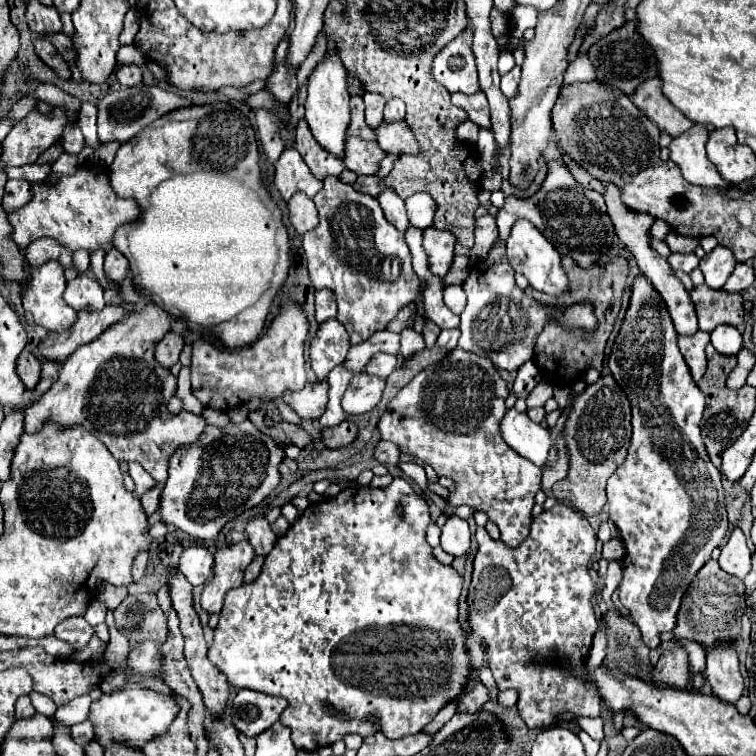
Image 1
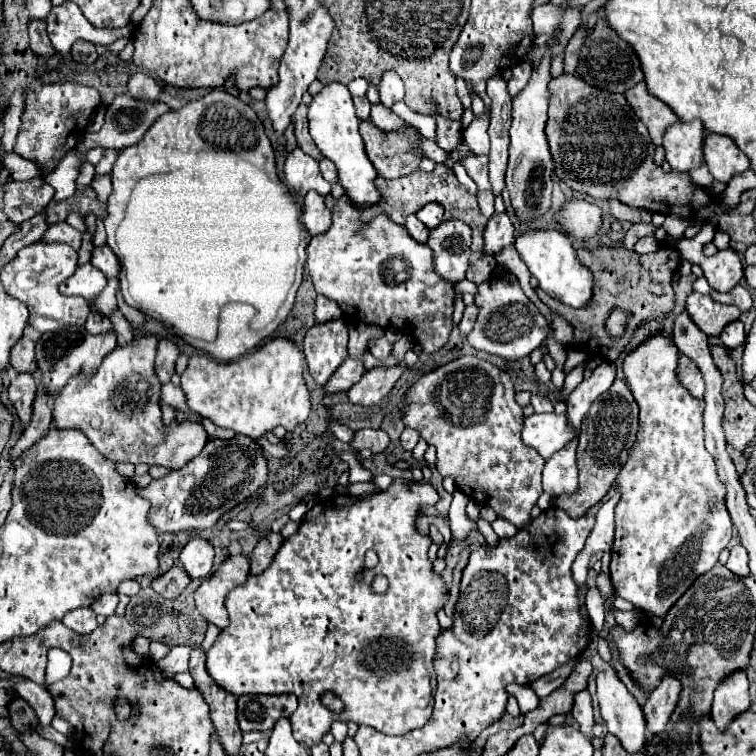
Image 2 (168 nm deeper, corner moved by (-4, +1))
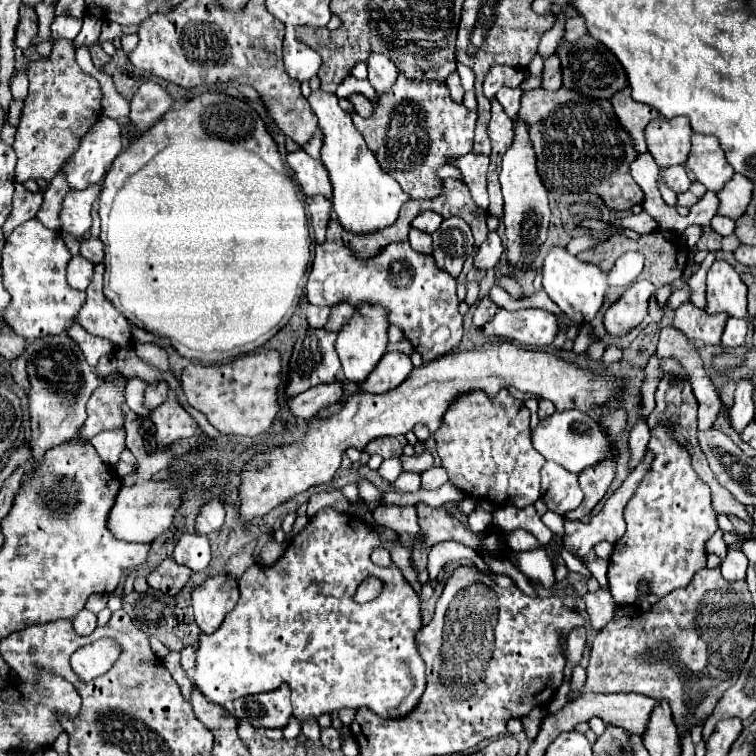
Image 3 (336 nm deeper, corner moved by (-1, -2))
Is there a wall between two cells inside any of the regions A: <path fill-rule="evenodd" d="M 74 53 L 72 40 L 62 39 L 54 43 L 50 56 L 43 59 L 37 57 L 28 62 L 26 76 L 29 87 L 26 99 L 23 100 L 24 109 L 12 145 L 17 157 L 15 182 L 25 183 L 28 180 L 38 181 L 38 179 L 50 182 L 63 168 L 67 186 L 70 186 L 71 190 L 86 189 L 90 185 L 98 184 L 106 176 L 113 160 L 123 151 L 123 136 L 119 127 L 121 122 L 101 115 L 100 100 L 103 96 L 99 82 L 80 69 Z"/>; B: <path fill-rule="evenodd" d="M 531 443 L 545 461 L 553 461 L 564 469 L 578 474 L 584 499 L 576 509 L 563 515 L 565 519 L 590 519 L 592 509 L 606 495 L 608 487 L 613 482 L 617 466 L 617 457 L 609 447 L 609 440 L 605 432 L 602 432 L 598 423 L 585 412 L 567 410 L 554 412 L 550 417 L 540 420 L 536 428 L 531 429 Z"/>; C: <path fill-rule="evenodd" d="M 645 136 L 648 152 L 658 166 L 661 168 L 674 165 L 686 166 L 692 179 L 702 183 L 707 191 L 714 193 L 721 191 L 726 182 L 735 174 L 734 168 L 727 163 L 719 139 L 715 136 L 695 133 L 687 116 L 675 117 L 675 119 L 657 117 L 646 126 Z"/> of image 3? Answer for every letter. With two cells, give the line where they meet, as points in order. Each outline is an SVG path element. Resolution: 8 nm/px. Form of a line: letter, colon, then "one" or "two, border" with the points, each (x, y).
A: two, border (101, 115), (81, 137), (78, 146), (62, 164), (63, 167)
B: two, border (614, 456), (606, 457), (602, 461), (586, 467), (578, 474)
C: two, border (694, 132), (691, 135), (691, 144), (685, 165)

